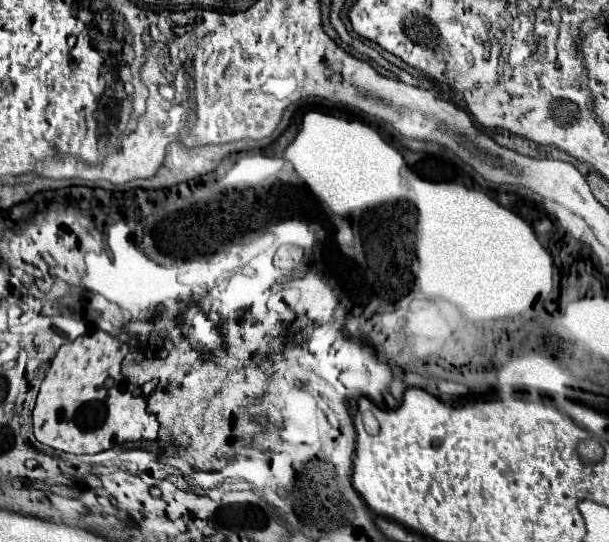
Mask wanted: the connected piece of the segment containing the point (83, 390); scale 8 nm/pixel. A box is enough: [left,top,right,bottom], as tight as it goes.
[34,331,158,453]

